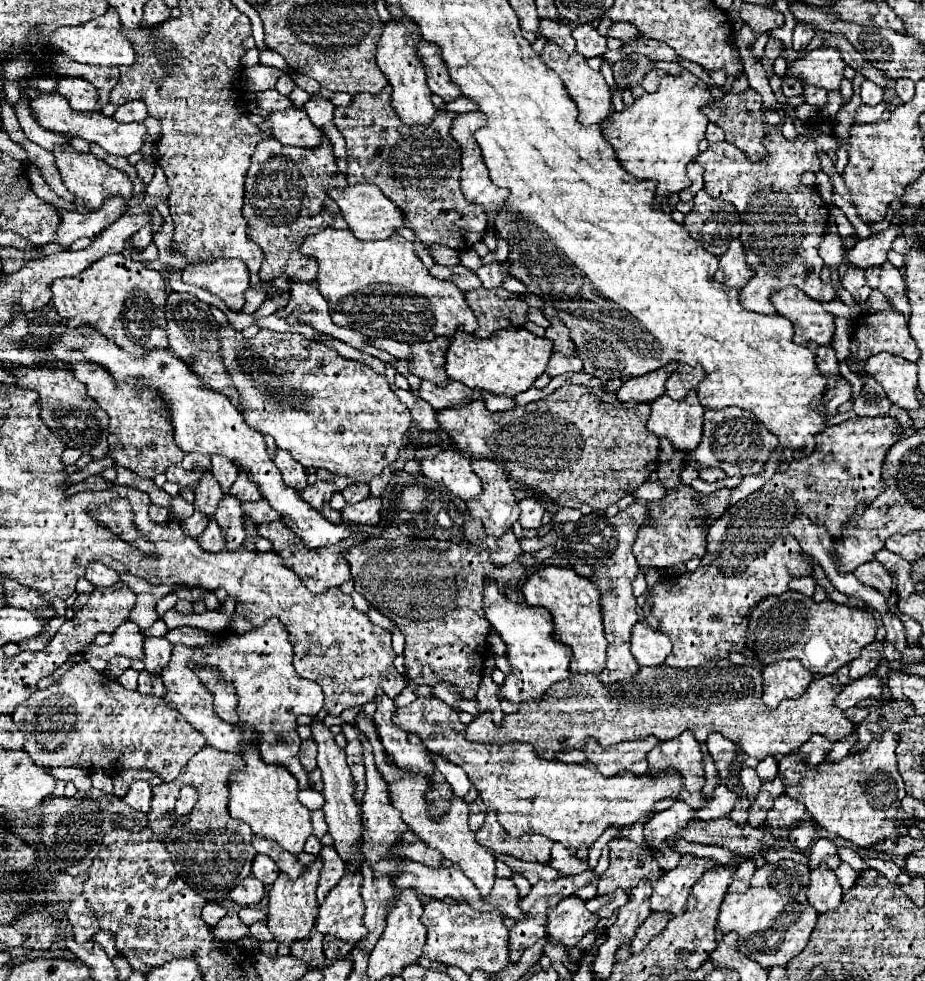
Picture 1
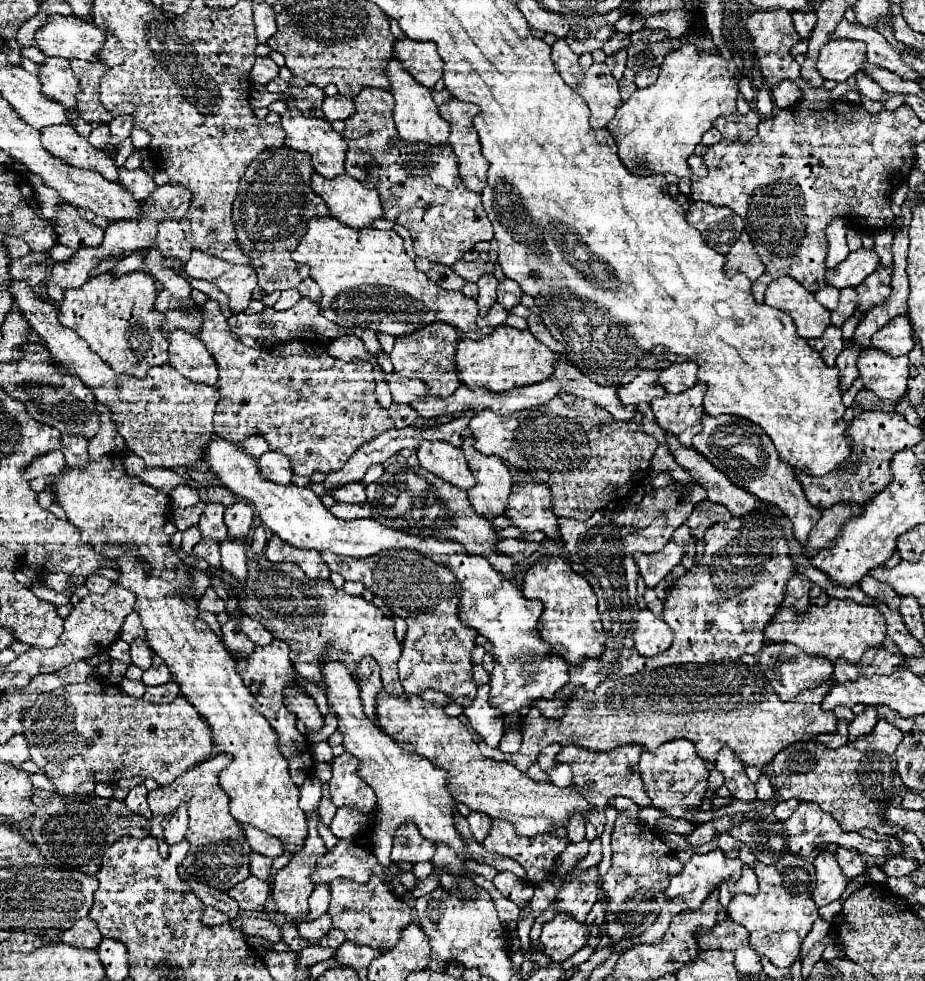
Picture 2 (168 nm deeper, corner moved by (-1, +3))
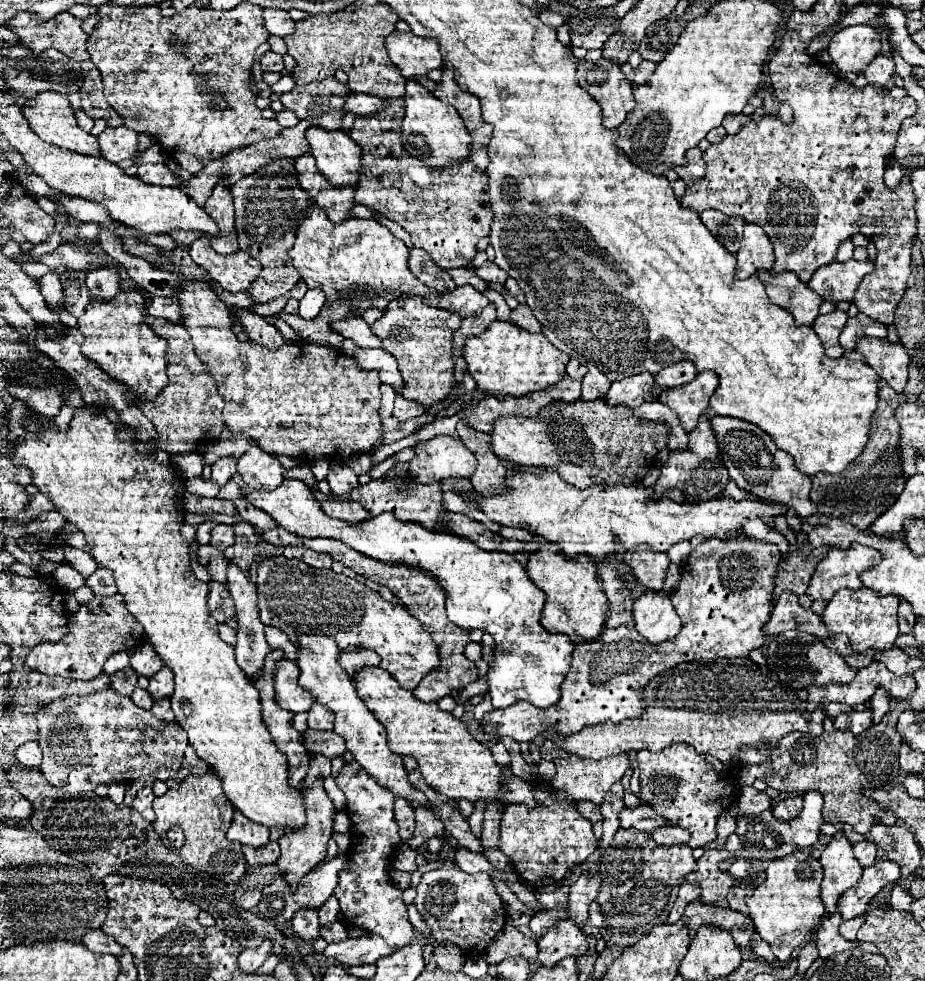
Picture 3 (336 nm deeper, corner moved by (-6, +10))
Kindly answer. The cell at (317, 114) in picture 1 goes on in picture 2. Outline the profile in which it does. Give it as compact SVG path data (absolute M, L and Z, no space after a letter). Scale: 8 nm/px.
M335 95L335 97L327 97L323 101L323 113L325 113L325 119L331 123L335 119L347 119L355 113L355 105L353 105L353 99L347 99L343 95Z

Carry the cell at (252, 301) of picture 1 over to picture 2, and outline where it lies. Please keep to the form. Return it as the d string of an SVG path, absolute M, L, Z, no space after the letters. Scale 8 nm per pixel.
M281 147L259 153L239 181L233 203L233 223L239 247L251 257L251 265L259 277L259 283L253 291L253 299L257 301L273 291L293 289L309 277L307 267L295 263L291 253L305 235L309 219L329 215L323 199L319 199L319 195L315 195L309 187L309 175L313 173L315 169L307 155L301 157L299 151Z

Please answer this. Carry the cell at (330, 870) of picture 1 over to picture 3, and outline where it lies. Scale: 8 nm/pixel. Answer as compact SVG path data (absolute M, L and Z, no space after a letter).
M304 908L300 912L296 912L296 916L292 918L292 930L306 938L308 942L312 942L314 938L320 936L320 922L318 922L318 910L316 908Z

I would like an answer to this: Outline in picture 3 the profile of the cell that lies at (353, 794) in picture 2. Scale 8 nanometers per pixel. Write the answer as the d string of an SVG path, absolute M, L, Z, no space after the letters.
M356 762L342 766L340 774L336 776L336 784L346 796L346 812L354 822L350 830L352 864L340 872L340 880L334 890L334 896L340 902L342 920L350 926L358 926L370 934L382 936L392 948L402 948L412 942L414 928L408 920L402 890L396 888L388 876L388 860L394 854L394 846L400 844L396 820L392 820L394 796L384 790L374 778L370 778Z

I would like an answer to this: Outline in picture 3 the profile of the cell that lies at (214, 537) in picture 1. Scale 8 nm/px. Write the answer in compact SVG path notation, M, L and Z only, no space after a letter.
M202 544L198 548L198 562L210 572L212 580L226 584L226 566L228 560L218 548L212 548L212 544Z

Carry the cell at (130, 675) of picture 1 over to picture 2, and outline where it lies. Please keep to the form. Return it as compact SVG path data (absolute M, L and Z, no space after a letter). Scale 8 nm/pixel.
M123 679L121 681L121 685L119 685L127 695L131 695L131 697L143 697L143 693L145 693L145 685L141 683L141 681L131 681L131 679Z

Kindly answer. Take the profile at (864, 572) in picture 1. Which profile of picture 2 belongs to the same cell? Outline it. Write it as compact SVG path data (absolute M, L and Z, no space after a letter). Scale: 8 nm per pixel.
M865 575L865 577L863 577L863 583L861 583L861 589L863 589L865 593L869 593L873 599L883 601L889 609L899 611L901 599L899 599L899 595L897 595L887 583L881 583L881 581L873 579L871 575Z

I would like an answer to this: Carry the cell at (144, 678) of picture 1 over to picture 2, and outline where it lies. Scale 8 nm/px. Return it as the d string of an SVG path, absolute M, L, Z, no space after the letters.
M169 681L163 687L147 687L143 701L147 701L147 703L171 703L179 695L181 695L179 687L173 681Z

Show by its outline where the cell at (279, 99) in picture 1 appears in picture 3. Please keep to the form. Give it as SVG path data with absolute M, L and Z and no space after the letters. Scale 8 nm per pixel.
M332 76L326 80L310 82L306 86L294 86L290 92L280 96L280 102L298 118L310 120L312 126L338 130L348 92L348 86L340 84Z

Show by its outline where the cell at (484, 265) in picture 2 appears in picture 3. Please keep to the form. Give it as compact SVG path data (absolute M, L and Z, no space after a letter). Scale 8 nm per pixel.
M484 262L480 268L476 268L476 274L486 282L498 282L498 284L504 284L508 276L502 268L496 268L494 262Z

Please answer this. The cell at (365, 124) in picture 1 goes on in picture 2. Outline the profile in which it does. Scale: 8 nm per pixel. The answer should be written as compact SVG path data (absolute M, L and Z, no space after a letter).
M367 87L359 93L355 99L355 115L345 119L345 125L343 139L349 145L345 159L347 175L379 193L383 219L409 229L417 257L453 267L475 243L493 239L481 195L463 185L453 149L403 143L399 139L393 125L393 95L389 91Z

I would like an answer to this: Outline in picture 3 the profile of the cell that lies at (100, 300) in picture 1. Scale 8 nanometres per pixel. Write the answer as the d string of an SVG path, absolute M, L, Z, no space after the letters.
M120 290L112 300L92 300L84 314L78 318L78 330L84 336L82 352L94 360L108 376L126 384L134 392L152 400L166 384L166 340L156 336L148 324L144 324L146 298L140 290Z

